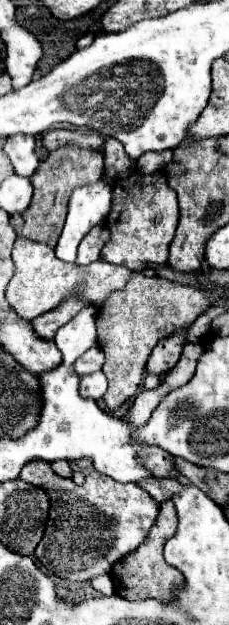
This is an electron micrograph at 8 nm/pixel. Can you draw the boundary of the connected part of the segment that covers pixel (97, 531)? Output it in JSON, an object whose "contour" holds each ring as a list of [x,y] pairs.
{"contour":[[[31,461],[23,467],[19,479],[43,489],[49,497],[51,509],[49,509],[47,529],[45,529],[41,543],[35,549],[35,557],[41,561],[41,565],[49,573],[59,575],[61,579],[67,579],[67,581],[89,581],[97,575],[109,573],[115,561],[119,561],[123,555],[135,551],[145,541],[145,537],[149,535],[149,529],[153,527],[153,523],[159,515],[159,503],[155,503],[153,497],[149,497],[149,493],[143,491],[139,485],[119,483],[99,471],[91,471],[85,477],[83,485],[75,485],[73,479],[65,479],[65,477],[59,477],[57,473],[53,473],[53,469],[47,461]]]}

